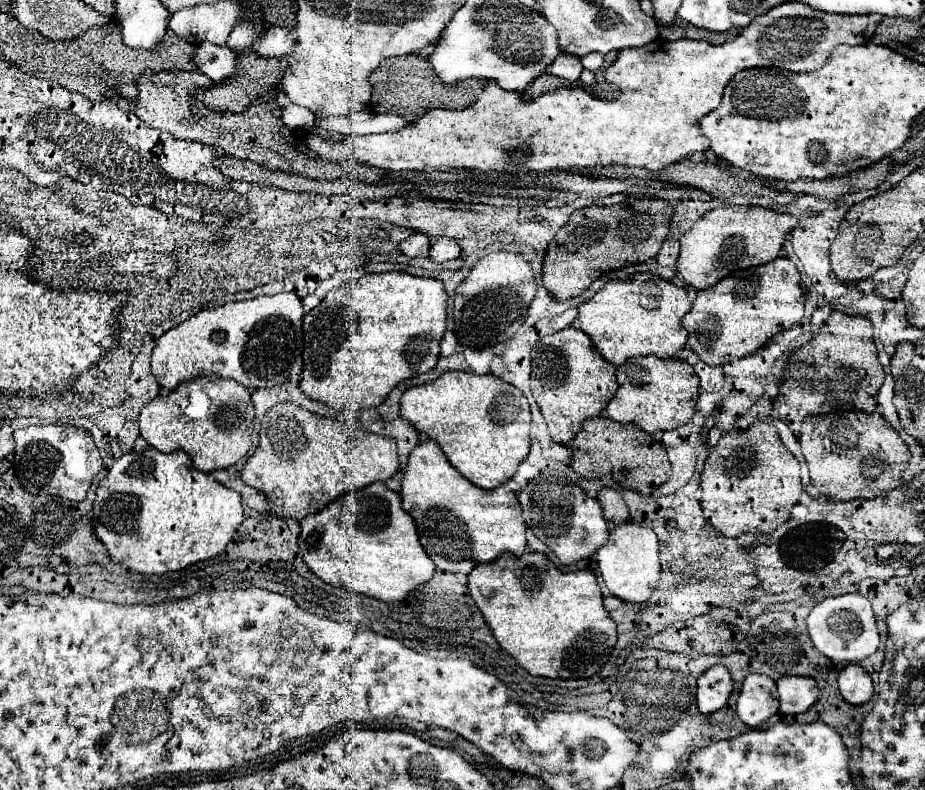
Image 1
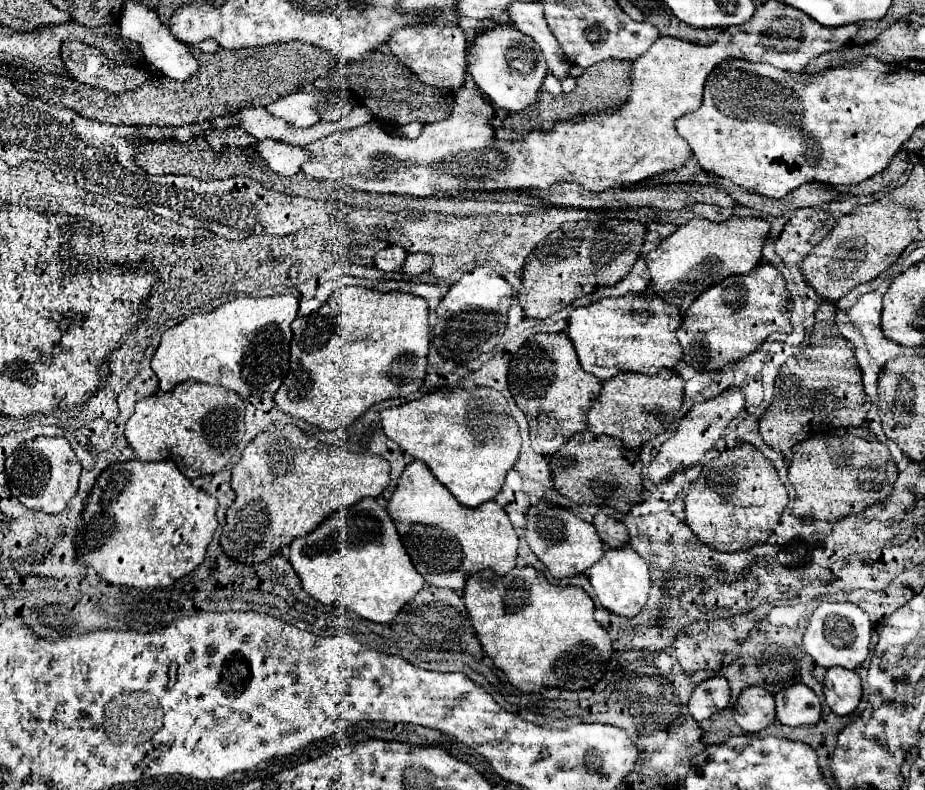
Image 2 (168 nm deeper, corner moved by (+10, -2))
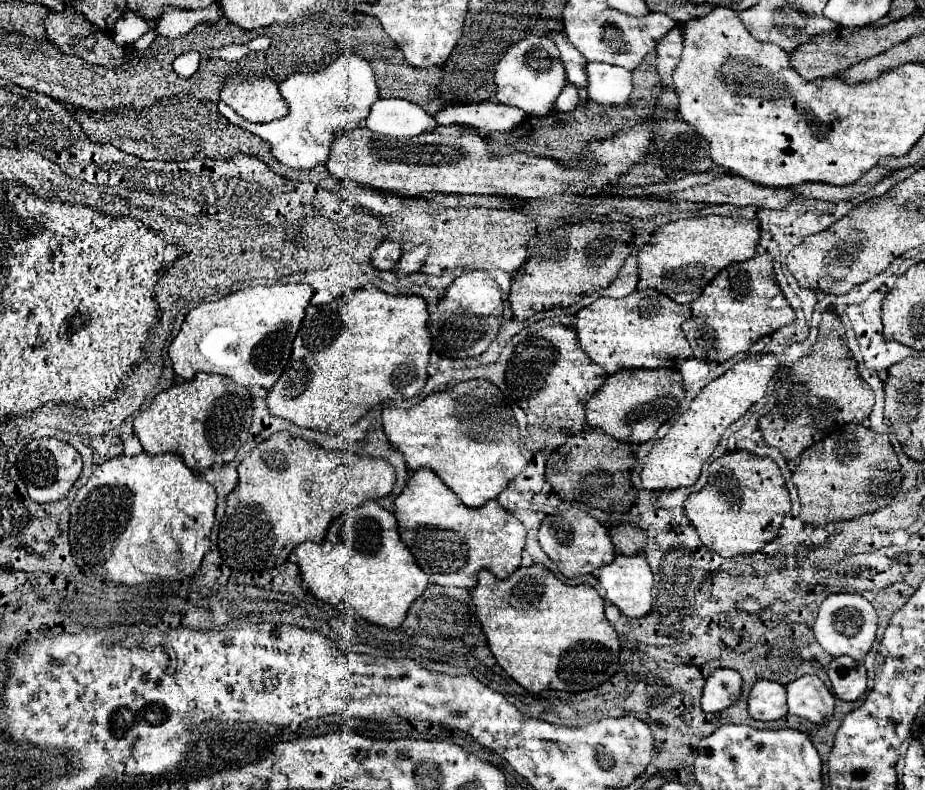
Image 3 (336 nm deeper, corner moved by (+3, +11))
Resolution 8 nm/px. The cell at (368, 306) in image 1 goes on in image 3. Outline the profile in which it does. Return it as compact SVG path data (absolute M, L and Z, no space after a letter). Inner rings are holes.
M366 285L352 293L350 299L334 299L328 305L306 309L302 331L294 339L292 357L282 377L268 391L266 405L270 415L286 419L298 427L336 435L360 421L374 405L392 399L412 399L420 395L428 379L430 335L426 329L428 309L418 295L388 295Z

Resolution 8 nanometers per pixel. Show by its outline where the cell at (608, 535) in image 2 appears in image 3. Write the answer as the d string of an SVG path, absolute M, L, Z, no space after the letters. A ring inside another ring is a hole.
M616 525L612 527L612 543L620 555L638 555L646 547L646 533L632 525Z

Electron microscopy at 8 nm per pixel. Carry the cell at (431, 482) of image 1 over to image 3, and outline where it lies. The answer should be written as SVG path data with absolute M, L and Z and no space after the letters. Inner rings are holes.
M420 471L412 473L394 505L400 539L434 585L474 589L480 569L492 571L498 579L508 579L520 567L526 529L496 499L480 507L480 511L468 511L436 475Z

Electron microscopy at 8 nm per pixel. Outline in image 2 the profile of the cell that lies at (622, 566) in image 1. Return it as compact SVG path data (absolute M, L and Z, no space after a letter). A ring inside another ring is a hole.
M625 544L623 548L605 550L603 558L587 570L587 576L595 588L595 594L601 602L601 606L615 612L615 614L635 616L641 612L641 608L647 602L647 594L649 594L649 586L651 586L649 564L629 544Z

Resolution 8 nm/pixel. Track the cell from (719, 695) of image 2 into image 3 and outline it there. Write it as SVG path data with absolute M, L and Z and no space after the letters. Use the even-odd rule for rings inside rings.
M716 669L706 685L702 695L702 709L706 713L716 713L728 709L738 701L742 693L742 677L734 669Z

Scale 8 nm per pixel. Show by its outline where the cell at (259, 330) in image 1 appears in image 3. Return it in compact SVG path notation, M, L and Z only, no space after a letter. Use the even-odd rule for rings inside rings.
M272 285L272 287L244 287L236 293L230 293L226 299L218 299L214 303L202 303L196 309L192 309L186 315L186 321L172 341L168 355L172 359L174 373L186 381L190 381L196 373L218 373L226 375L238 385L244 387L264 387L270 389L276 379L282 375L290 353L292 353L292 341L300 329L300 323L304 319L304 311L310 305L310 299L314 295L314 289L310 285Z

